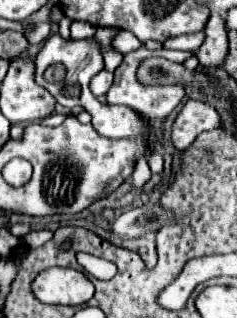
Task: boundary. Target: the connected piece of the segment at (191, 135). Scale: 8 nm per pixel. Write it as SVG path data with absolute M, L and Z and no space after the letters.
M187 100L183 110L177 114L171 126L173 146L181 152L185 150L201 132L215 130L221 126L219 112L203 100Z

